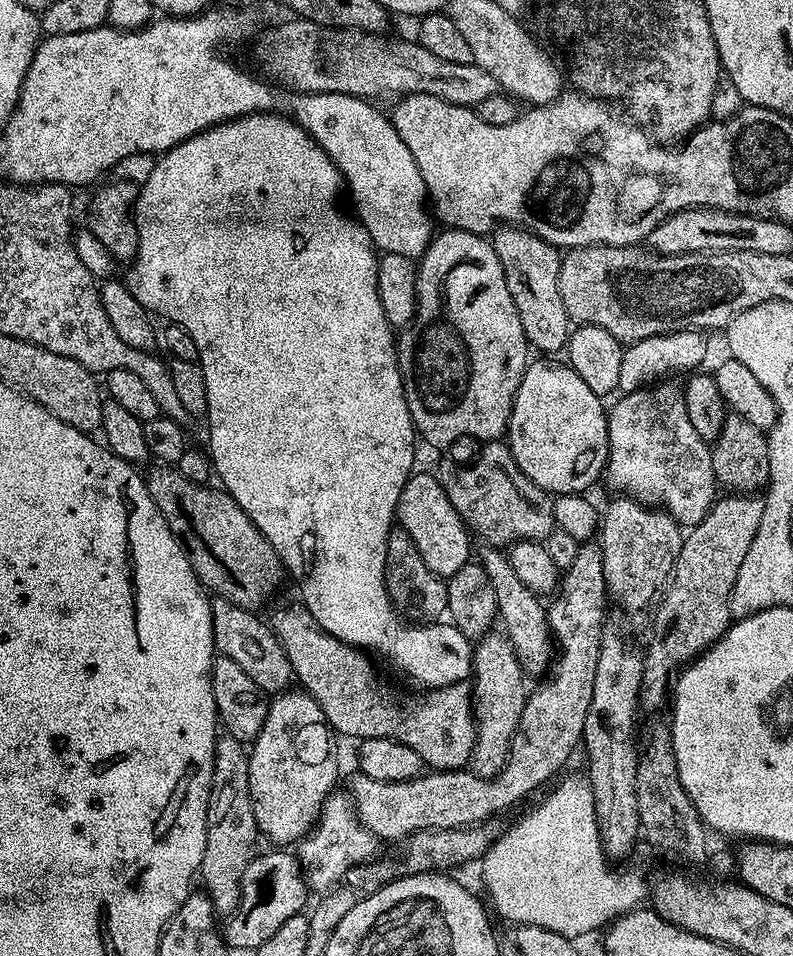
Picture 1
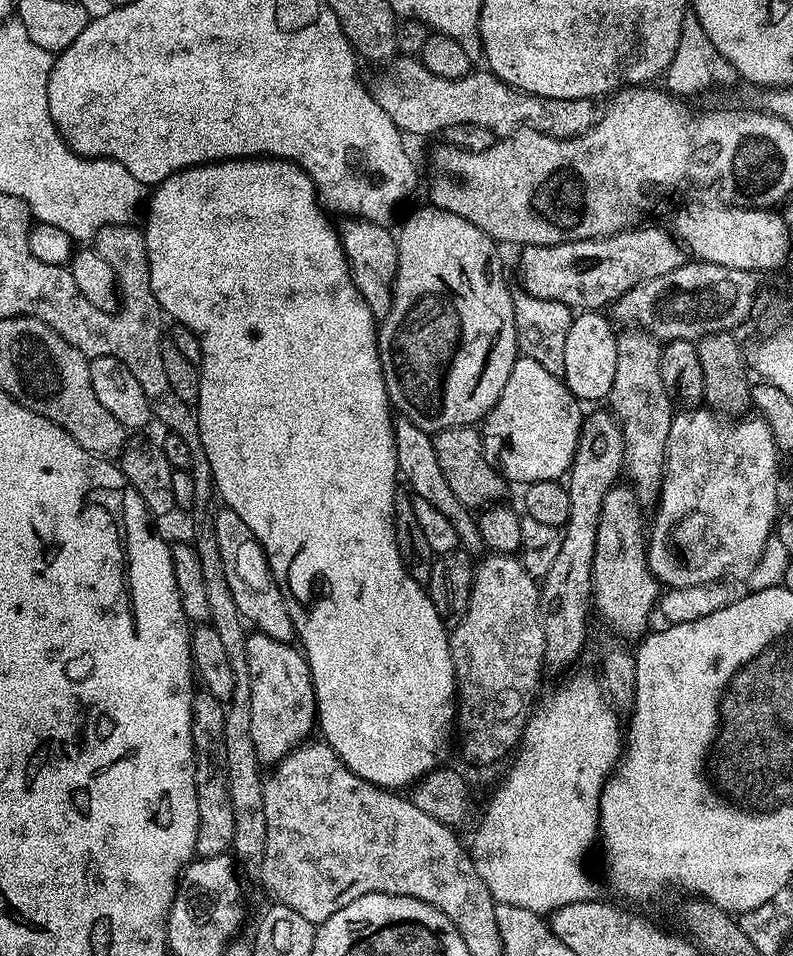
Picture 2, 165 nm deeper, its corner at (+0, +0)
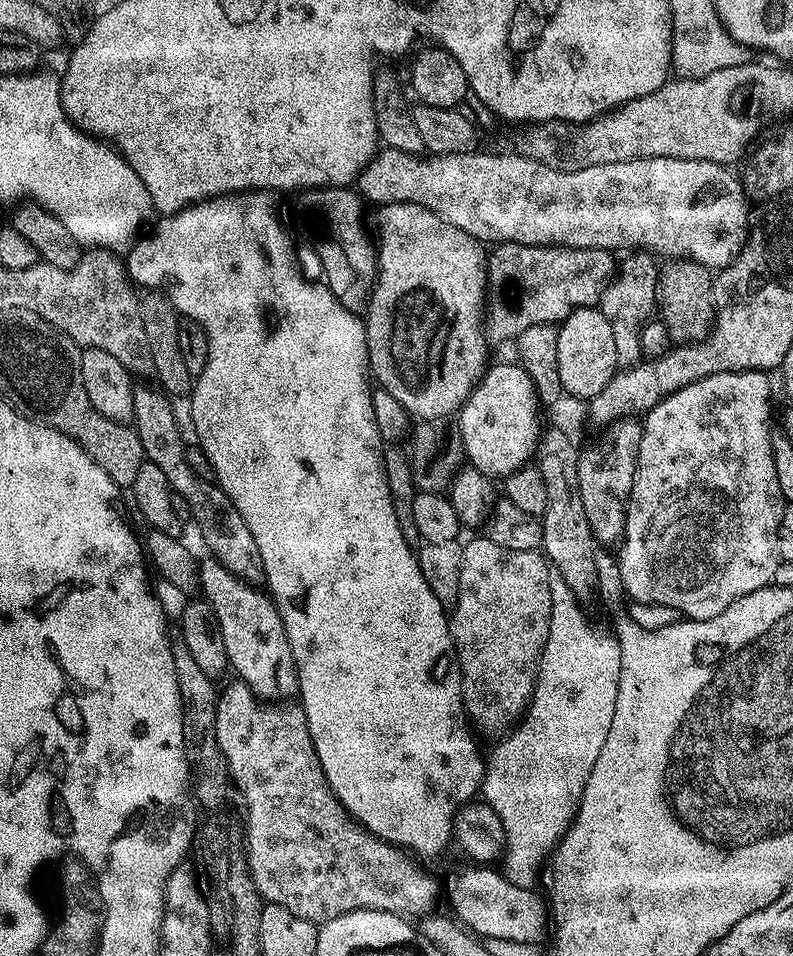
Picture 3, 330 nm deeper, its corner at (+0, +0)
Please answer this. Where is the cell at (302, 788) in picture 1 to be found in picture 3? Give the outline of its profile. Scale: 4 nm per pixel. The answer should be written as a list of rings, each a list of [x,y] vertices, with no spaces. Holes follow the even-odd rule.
[[[204,558],[199,561],[200,566],[200,586],[199,591],[203,599],[211,604],[214,614],[218,618],[218,626],[222,630],[222,642],[226,642],[226,654],[231,671],[237,672],[239,679],[247,686],[255,696],[260,697],[265,702],[288,702],[297,695],[300,690],[298,674],[296,673],[296,663],[294,654],[290,650],[290,642],[286,638],[284,623],[280,617],[275,603],[263,591],[251,584],[239,580],[226,566],[222,566],[217,560]]]

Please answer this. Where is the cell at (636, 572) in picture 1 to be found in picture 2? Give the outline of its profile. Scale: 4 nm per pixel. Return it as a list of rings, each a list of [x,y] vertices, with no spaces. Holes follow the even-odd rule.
[[[624,330],[616,337],[618,366],[614,366],[614,386],[607,403],[620,426],[624,439],[623,475],[628,476],[641,505],[655,505],[660,499],[660,483],[664,481],[666,442],[674,415],[674,401],[669,396],[660,369],[661,341],[648,332]]]

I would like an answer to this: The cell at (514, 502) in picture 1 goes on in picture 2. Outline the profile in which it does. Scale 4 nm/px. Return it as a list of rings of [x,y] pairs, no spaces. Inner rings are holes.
[[[475,427],[443,428],[434,436],[434,454],[438,454],[438,466],[442,466],[442,475],[454,490],[458,502],[473,510],[483,510],[496,506],[510,489],[509,481],[497,472],[496,467],[484,455],[484,442],[481,433]]]

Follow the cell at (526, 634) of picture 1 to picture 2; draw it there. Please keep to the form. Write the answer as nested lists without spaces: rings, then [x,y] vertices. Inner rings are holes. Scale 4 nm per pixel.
[[[403,418],[397,419],[394,424],[394,454],[396,467],[403,483],[405,480],[412,487],[411,495],[417,500],[430,502],[434,510],[446,514],[446,518],[450,518],[450,526],[454,526],[454,534],[458,534],[460,548],[473,558],[479,557],[485,551],[485,546],[482,542],[482,534],[478,534],[478,519],[473,509],[458,502],[454,490],[450,490],[446,477],[442,475],[442,466],[438,466],[438,454],[434,454],[433,437],[418,426],[414,426],[414,422]]]

